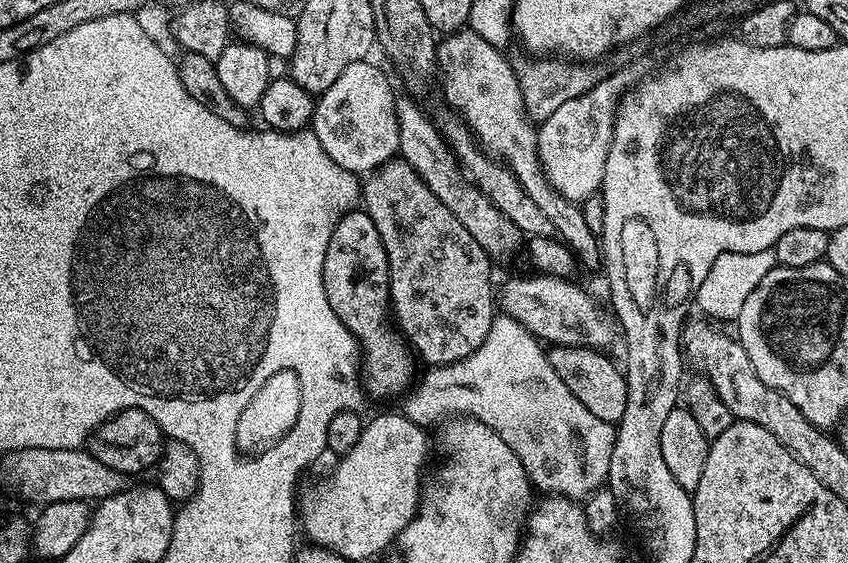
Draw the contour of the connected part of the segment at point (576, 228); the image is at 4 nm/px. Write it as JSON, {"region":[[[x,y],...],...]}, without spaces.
{"region":[[[467,26],[461,28],[459,32],[445,35],[436,45],[438,80],[444,83],[444,100],[456,111],[453,113],[467,124],[472,135],[476,137],[477,144],[493,160],[502,161],[505,168],[509,168],[514,174],[514,178],[518,178],[518,182],[522,182],[522,190],[526,190],[526,194],[530,194],[530,198],[536,203],[538,210],[542,210],[542,214],[546,214],[546,218],[550,218],[553,233],[571,248],[579,263],[583,267],[585,264],[588,268],[597,267],[596,269],[599,269],[602,264],[601,241],[598,239],[597,233],[592,232],[590,226],[586,226],[583,207],[577,201],[558,194],[558,190],[554,190],[554,186],[548,181],[548,175],[544,172],[538,154],[537,125],[528,117],[528,112],[524,109],[522,90],[518,86],[513,61],[511,59],[508,61],[504,55],[505,53],[501,49],[490,46],[490,42],[486,42],[486,38],[474,34]]]}

